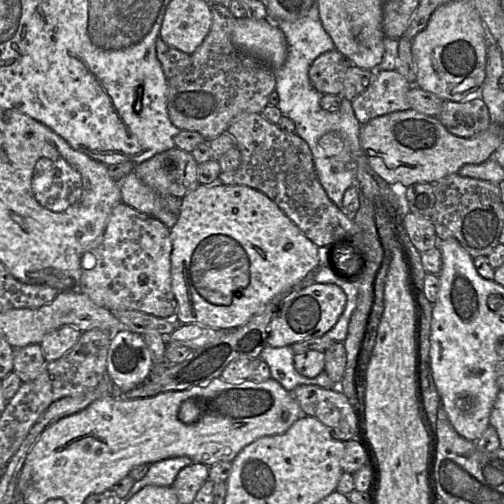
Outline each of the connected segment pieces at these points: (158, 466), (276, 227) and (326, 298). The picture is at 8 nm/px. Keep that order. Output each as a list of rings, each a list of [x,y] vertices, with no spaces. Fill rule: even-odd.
[[[187,456],[167,458],[152,463],[145,476],[135,481],[128,495],[124,500],[128,500],[139,490],[147,485],[155,486],[171,486],[178,472],[187,465],[190,465],[192,460]]]
[[[214,182],[212,184],[200,184],[194,190],[188,192],[182,197],[181,209],[176,223],[171,227],[170,238],[172,240],[171,285],[176,299],[176,313],[174,318],[180,324],[196,324],[219,330],[235,329],[246,323],[272,298],[304,279],[310,271],[319,265],[319,248],[317,245],[308,239],[267,195],[245,185]]]
[[[313,283],[290,293],[267,328],[267,345],[291,346],[310,338],[322,337],[337,323],[346,305],[346,295],[336,284]]]

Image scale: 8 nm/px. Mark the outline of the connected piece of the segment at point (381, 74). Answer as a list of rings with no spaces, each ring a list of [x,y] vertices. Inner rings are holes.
[[[397,70],[376,71],[366,90],[351,102],[357,120],[365,125],[375,117],[411,109],[407,100],[411,87]]]

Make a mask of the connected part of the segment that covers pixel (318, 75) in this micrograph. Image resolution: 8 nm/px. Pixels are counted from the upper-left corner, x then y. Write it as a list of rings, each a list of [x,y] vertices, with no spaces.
[[[338,50],[319,55],[309,68],[309,79],[322,94],[339,94],[348,68],[352,65]]]

